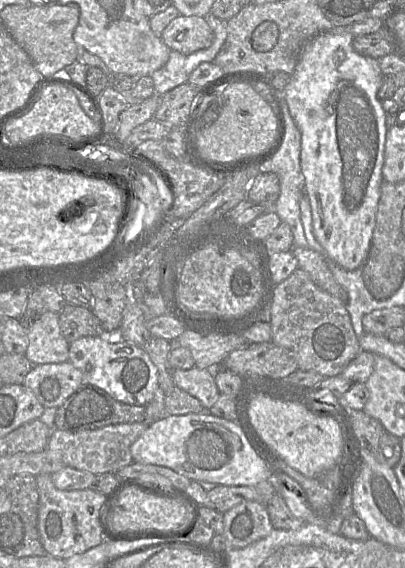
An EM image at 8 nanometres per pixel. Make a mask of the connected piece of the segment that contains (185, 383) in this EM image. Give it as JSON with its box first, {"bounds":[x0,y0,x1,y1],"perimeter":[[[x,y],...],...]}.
{"bounds":[173,366,220,410],"perimeter":[[[196,366],[186,370],[175,369],[173,381],[177,387],[196,397],[205,410],[210,410],[220,395],[215,382],[217,369],[198,368]]]}

